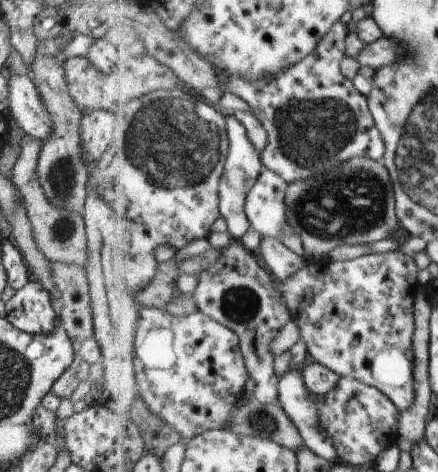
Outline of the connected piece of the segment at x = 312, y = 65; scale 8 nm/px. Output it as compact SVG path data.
M338 22L307 59L279 76L271 76L267 82L249 82L241 76L231 76L221 68L215 69L223 88L245 100L264 124L268 142L260 154L262 164L289 184L311 180L354 158L367 156L379 160L386 156L386 144L375 124L367 97L355 88L353 81L341 74L340 65L347 50L345 38L350 29L351 25Z

